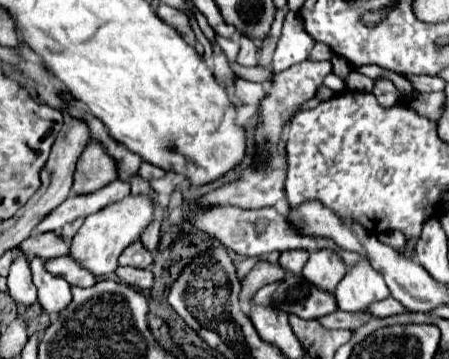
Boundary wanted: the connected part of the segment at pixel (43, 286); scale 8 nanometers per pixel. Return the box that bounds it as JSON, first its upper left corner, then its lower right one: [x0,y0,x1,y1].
[31,259,73,315]

